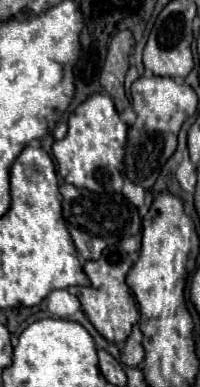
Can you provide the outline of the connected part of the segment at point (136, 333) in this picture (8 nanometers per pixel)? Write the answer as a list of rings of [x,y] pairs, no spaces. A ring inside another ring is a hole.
[[[138,327],[132,329],[130,337],[124,343],[122,349],[122,363],[128,367],[140,367],[140,363],[144,361],[144,347],[142,347],[142,333]]]

